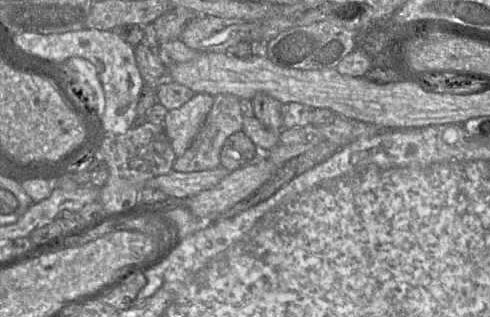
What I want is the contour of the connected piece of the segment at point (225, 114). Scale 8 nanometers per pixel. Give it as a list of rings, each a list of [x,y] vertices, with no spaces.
[[[230,94],[214,96],[214,103],[206,121],[185,154],[177,157],[173,170],[177,172],[200,172],[221,167],[221,151],[225,141],[232,134],[242,130],[244,118],[252,116],[254,116],[252,100]]]

